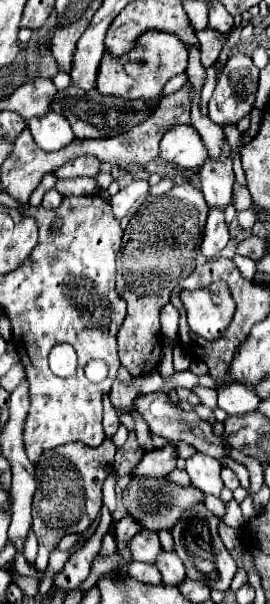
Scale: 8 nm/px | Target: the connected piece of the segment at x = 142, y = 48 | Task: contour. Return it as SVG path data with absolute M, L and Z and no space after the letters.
M145 32L139 40L139 48L127 56L115 58L103 54L99 72L97 72L97 90L101 94L113 94L123 98L161 98L163 86L179 72L187 70L187 50L179 40L165 32Z

